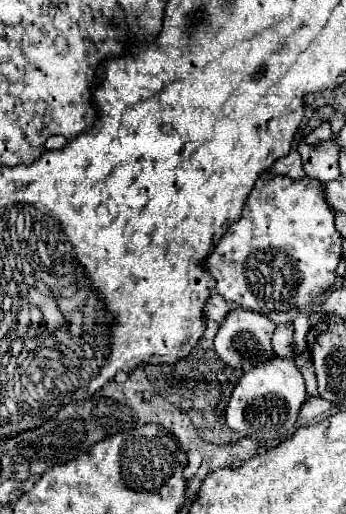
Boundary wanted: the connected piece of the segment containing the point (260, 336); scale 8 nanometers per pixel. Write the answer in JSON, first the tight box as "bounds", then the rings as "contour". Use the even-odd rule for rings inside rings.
{"bounds":[216,309,276,359],"contour":[[[234,309],[228,313],[226,321],[220,325],[220,331],[216,333],[216,353],[222,359],[224,345],[234,345],[234,337],[240,333],[250,333],[254,341],[270,341],[274,329],[276,325],[268,317],[248,309]]]}

